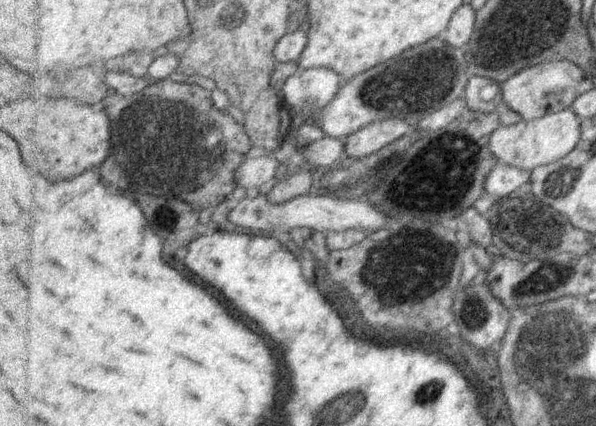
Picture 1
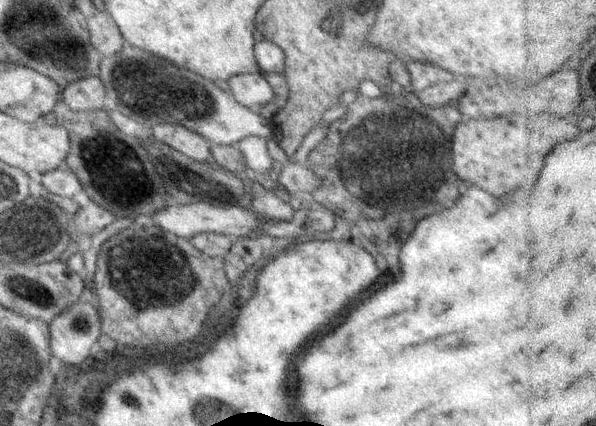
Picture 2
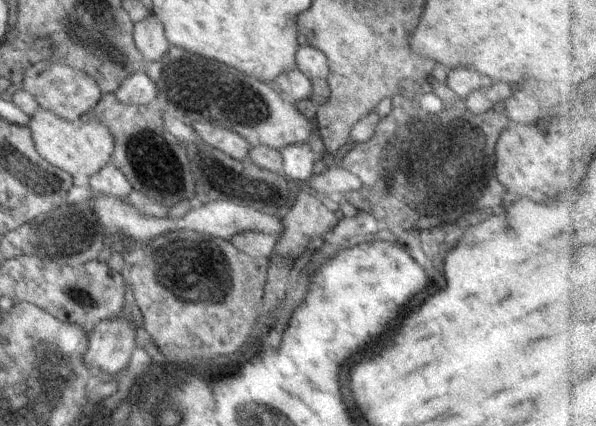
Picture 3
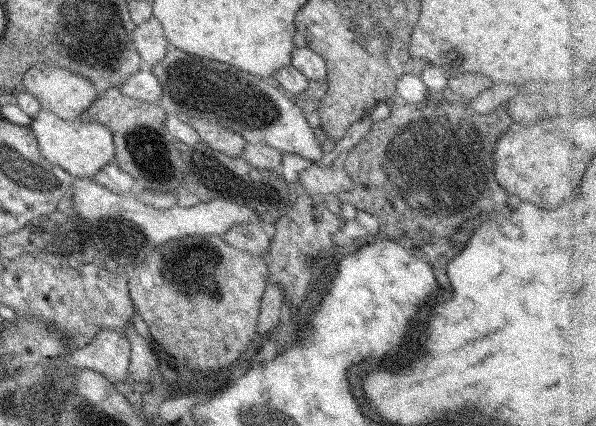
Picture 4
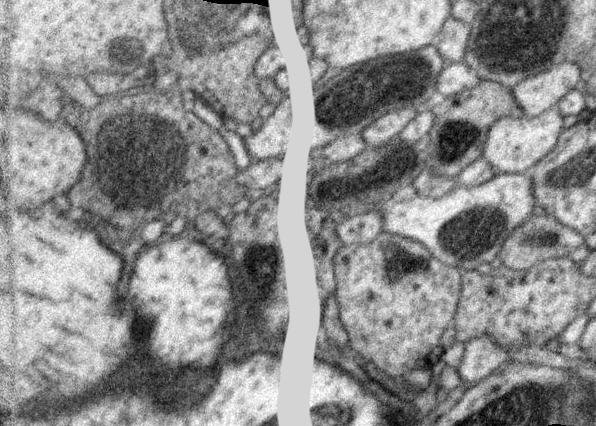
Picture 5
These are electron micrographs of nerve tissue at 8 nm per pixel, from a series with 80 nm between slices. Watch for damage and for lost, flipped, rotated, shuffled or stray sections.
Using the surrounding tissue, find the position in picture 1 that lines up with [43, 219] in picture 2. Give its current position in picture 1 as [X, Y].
[516, 215]

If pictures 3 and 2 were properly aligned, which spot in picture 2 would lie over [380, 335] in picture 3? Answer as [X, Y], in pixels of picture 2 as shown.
[339, 332]

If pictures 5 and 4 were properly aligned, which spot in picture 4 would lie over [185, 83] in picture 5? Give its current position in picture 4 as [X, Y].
[394, 88]

